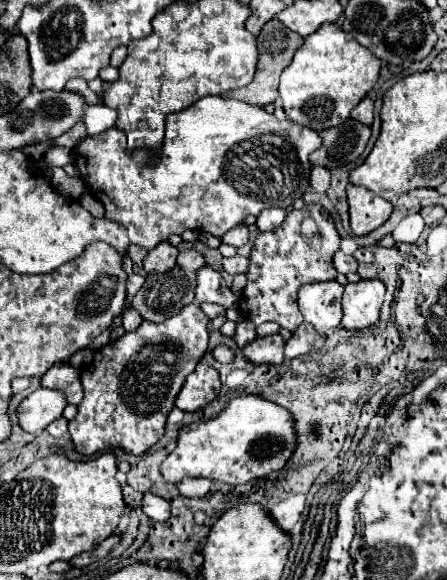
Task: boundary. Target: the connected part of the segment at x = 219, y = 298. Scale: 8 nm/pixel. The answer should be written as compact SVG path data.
M204 266L198 270L198 288L196 288L198 304L212 302L212 304L220 304L224 308L236 308L238 300L240 300L240 296L234 294L226 286L224 278L212 266Z

